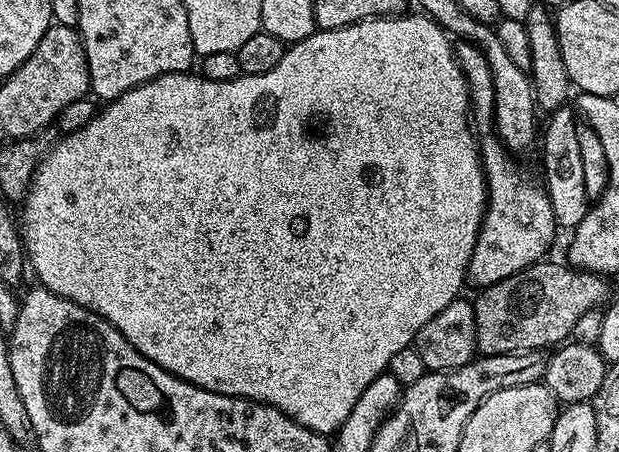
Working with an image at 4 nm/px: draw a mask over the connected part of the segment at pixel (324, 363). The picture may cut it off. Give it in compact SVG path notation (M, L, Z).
M409 16L378 17L368 21L356 21L354 25L348 25L346 29L322 29L312 33L307 39L292 42L286 48L283 59L279 59L279 63L275 63L275 67L271 67L271 71L266 73L247 73L230 81L212 81L193 71L169 73L155 81L146 81L145 84L124 93L116 101L108 102L87 126L73 133L64 134L61 137L62 141L50 153L48 150L42 156L41 163L37 167L37 174L29 185L29 194L25 196L23 202L25 210L22 211L21 217L19 215L19 229L23 234L28 264L37 272L37 277L41 280L38 282L55 295L74 301L79 307L90 309L95 315L107 319L111 327L115 327L129 340L135 351L142 353L151 363L163 367L163 371L212 393L242 397L248 401L258 401L261 405L274 405L279 411L295 419L295 423L311 431L326 435L336 434L341 424L347 419L347 415L351 415L351 407L359 403L359 395L363 395L363 391L367 391L367 387L375 383L380 373L390 368L389 364L408 345L410 348L416 342L419 331L424 325L431 323L431 319L435 319L435 315L439 315L443 307L447 307L452 301L462 296L461 288L466 288L467 285L471 255L479 239L481 220L485 218L485 207L489 199L489 189L485 185L485 174L479 152L479 137L473 134L473 129L469 126L469 121L471 122L469 84L463 75L461 64L457 61L454 42L450 34L434 23L430 17Z

